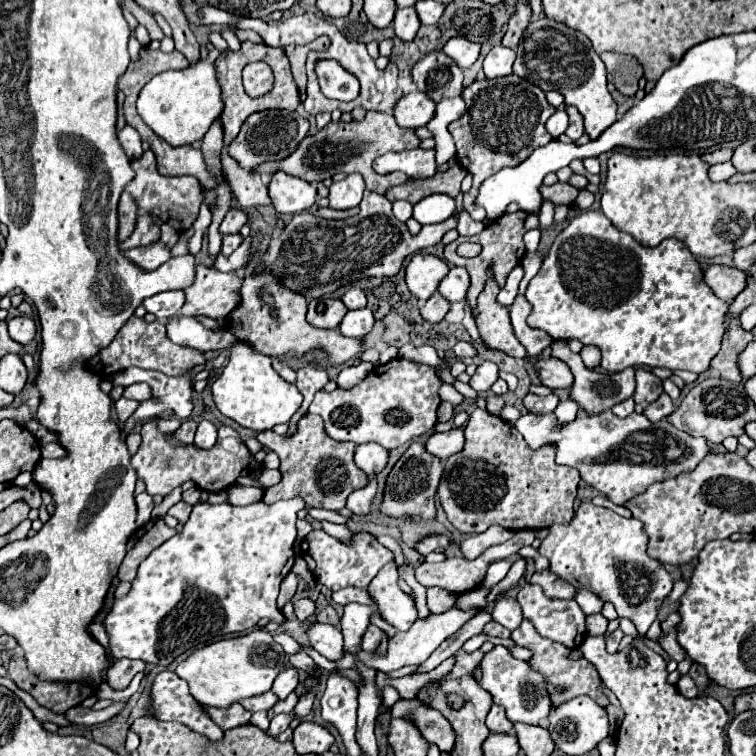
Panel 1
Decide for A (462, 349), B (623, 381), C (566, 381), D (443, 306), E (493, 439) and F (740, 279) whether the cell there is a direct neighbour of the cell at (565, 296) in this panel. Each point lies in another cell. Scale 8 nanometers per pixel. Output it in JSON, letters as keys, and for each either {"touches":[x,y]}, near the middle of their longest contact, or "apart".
{"A":"apart","B":{"touches":[622,370]},"C":"apart","D":"apart","E":"apart","F":{"touches":[712,289]}}

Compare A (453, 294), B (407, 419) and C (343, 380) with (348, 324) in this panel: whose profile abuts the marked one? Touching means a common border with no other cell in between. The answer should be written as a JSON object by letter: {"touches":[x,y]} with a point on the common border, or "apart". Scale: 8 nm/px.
{"A":"apart","B":"apart","C":"apart"}

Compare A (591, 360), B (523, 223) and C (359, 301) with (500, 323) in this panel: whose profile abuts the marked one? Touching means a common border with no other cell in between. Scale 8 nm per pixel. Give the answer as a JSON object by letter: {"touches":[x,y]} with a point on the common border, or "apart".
{"A":"apart","B":{"touches":[482,291]},"C":"apart"}

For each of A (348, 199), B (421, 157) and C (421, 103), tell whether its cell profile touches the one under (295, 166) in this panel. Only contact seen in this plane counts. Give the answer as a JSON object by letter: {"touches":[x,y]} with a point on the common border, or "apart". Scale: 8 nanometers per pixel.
{"A":{"touches":[360,175]},"B":{"touches":[391,171]},"C":{"touches":[399,125]}}

